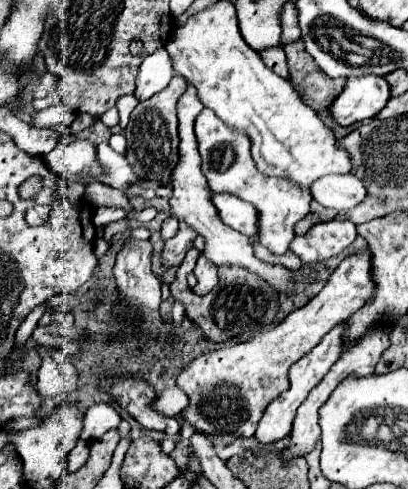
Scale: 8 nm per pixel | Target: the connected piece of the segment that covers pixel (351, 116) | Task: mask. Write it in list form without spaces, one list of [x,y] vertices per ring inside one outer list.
[[[353,77],[329,105],[335,125],[349,127],[357,121],[375,117],[389,101],[389,85],[383,77]]]

